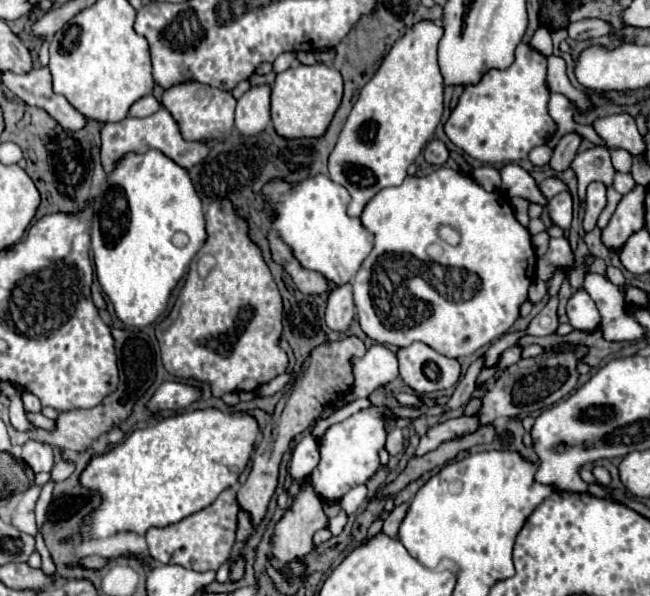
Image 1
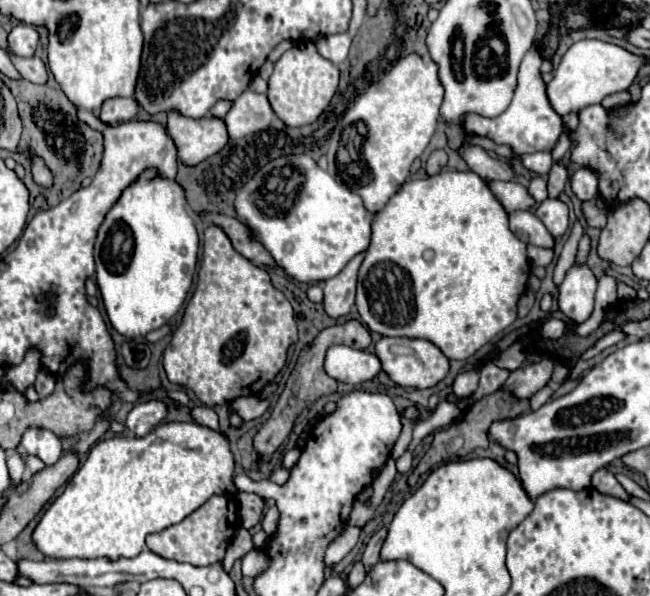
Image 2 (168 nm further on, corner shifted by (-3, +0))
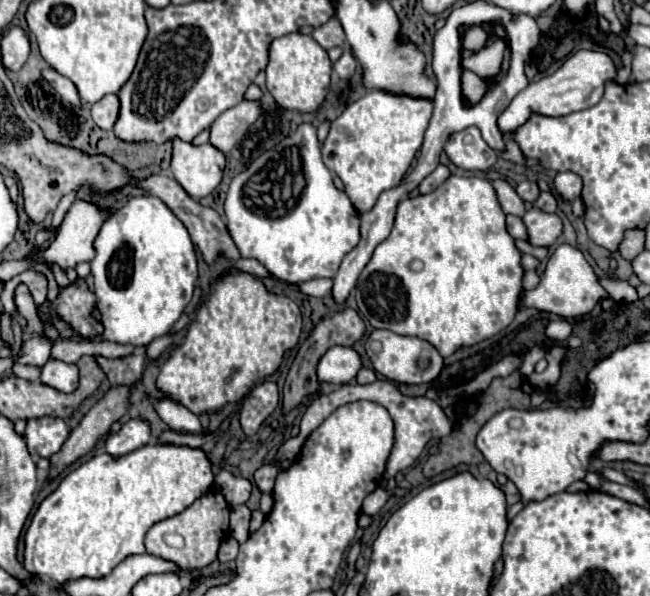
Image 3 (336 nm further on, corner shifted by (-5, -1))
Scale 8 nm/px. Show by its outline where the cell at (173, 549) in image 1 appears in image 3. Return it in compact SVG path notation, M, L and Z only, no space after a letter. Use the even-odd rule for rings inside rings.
M210 489L202 497L198 497L190 507L180 511L178 515L154 523L148 529L146 539L144 539L146 551L150 555L174 561L182 569L204 569L216 559L218 547L228 535L228 521L230 521L228 515L230 515L230 507L228 507L224 495L216 489ZM172 541L174 541L174 547L170 547Z

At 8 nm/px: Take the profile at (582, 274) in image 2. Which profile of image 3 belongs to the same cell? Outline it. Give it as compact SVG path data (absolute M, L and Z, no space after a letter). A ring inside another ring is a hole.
M564 243L564 245L558 245L556 251L550 255L546 271L540 277L540 283L534 289L522 293L520 307L548 311L548 313L556 313L560 317L582 317L582 315L590 313L594 309L594 305L598 303L598 299L602 299L604 295L606 295L606 291L600 287L598 277L596 277L594 269L588 265L588 261L584 259L582 251L578 247Z

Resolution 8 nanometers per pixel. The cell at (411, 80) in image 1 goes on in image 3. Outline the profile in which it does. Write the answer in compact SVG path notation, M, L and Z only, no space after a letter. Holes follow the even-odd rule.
M368 91L332 121L330 133L322 145L322 161L342 179L344 191L358 211L374 207L380 193L396 187L404 179L422 145L432 107L432 101L426 99L406 99L386 95L384 91Z

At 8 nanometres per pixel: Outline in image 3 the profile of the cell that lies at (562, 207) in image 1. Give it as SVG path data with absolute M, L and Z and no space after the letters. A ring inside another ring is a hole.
M534 207L524 213L522 221L526 225L528 243L534 247L550 247L562 233L562 221L558 215L546 215Z

